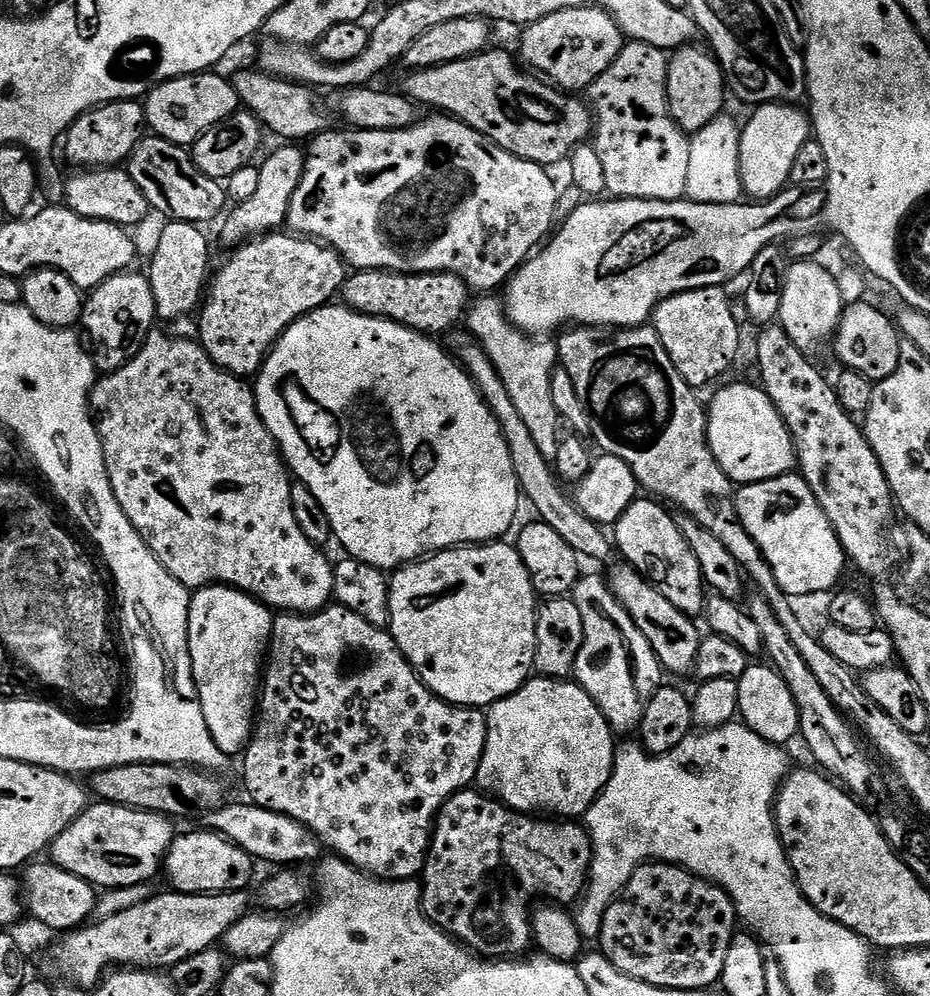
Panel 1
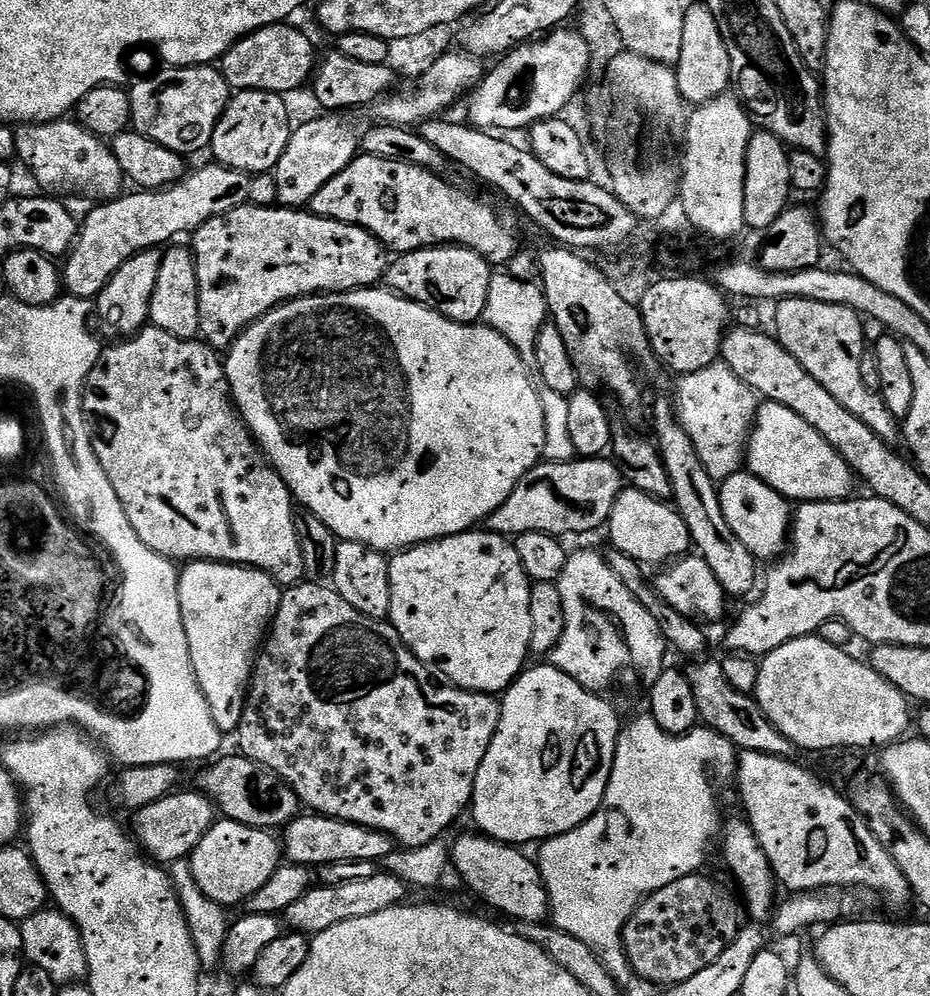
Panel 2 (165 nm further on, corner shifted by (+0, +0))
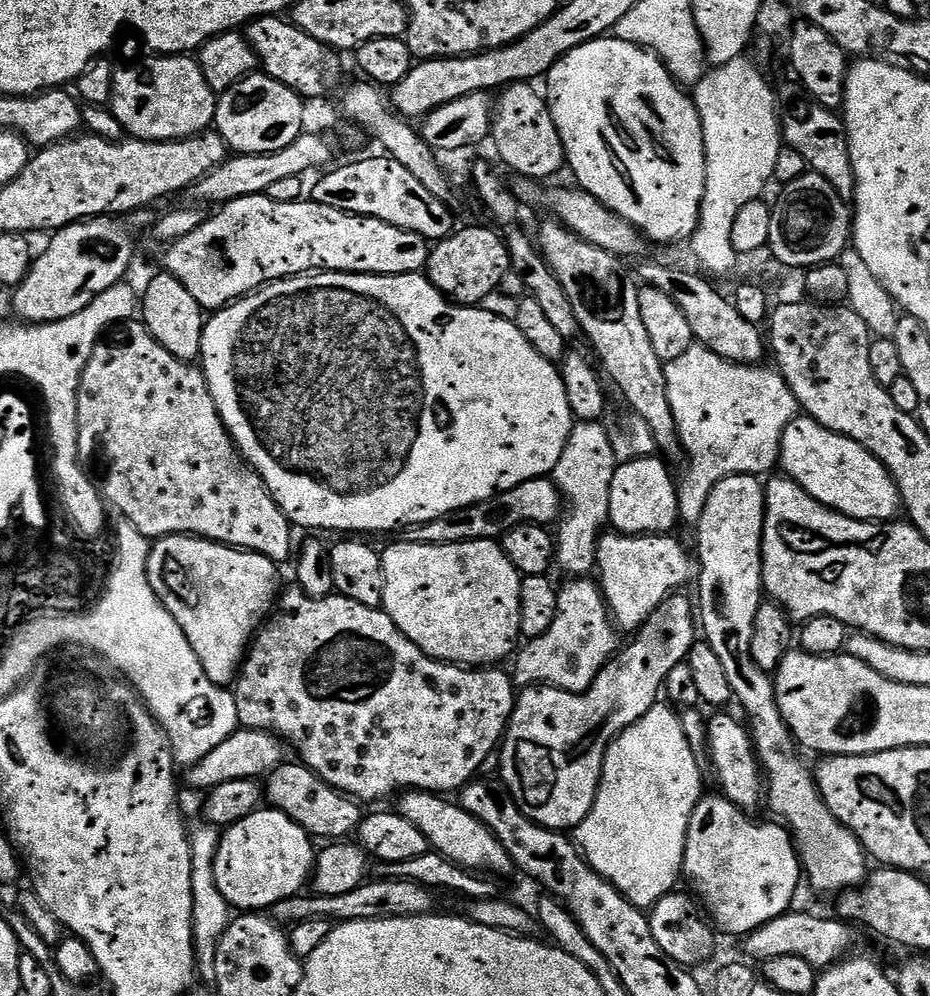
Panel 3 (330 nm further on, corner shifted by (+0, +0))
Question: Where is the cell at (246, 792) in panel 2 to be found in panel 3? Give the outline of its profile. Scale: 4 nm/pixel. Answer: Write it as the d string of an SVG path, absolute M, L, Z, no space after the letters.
M285 762L277 766L273 772L268 773L266 777L266 800L271 807L277 808L282 814L289 816L294 822L298 822L298 826L302 826L302 830L306 830L308 835L313 838L319 836L328 836L333 841L340 842L357 831L362 819L361 805L353 800L351 796L340 792L334 786L330 786L321 776L314 774L314 770L310 770L305 764L299 762Z

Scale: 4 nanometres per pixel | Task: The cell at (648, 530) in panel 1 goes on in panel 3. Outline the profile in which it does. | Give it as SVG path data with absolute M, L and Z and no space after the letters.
M655 455L639 456L625 464L620 464L614 474L614 482L610 482L610 514L608 519L615 531L626 536L663 536L673 531L675 524L681 523L678 510L678 494L676 493L677 481L672 480L668 468L663 464L663 459L656 460Z

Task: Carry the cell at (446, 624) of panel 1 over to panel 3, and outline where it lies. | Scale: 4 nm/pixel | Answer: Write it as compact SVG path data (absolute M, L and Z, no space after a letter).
M497 541L395 543L382 552L382 611L414 646L434 660L461 666L496 666L517 651L522 577Z

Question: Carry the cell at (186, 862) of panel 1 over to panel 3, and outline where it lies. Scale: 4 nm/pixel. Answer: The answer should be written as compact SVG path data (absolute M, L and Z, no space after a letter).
M261 807L236 824L227 825L223 829L214 858L214 882L218 882L218 890L222 890L222 898L226 898L226 902L233 909L240 908L236 910L241 913L271 910L278 902L291 896L301 895L305 891L312 875L312 865L316 863L317 849L312 848L312 844L314 844L313 837L309 836L306 830L302 830L298 822L294 822L277 808Z

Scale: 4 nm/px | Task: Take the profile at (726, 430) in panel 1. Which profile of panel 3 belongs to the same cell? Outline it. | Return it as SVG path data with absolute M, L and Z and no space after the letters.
M807 414L797 415L786 426L779 467L806 494L855 520L894 520L901 511L900 492L882 461L871 456L858 442L822 426Z

